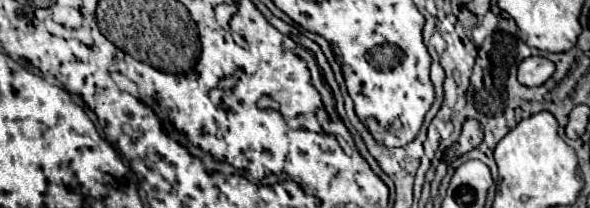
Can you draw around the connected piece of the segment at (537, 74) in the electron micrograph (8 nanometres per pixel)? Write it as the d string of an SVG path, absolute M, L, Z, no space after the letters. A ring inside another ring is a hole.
M531 56L531 58L525 58L519 66L519 82L523 86L541 86L543 82L547 82L555 72L555 64L547 58L541 58L541 56Z

